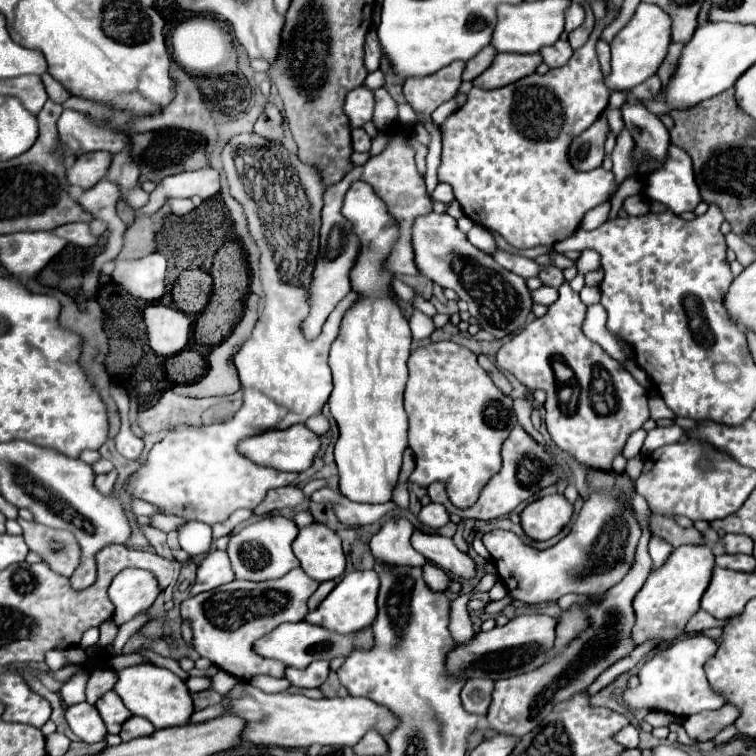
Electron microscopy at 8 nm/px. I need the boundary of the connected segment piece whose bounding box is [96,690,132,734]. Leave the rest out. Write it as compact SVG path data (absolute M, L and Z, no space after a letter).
M114 690L106 692L98 700L96 708L98 708L98 712L100 712L100 716L102 716L102 720L104 720L106 728L108 728L108 734L118 734L122 724L132 716L132 712L124 706L122 698Z

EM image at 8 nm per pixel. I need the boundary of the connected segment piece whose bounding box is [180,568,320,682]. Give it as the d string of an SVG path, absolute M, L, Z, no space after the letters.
M294 568L286 576L268 582L232 580L210 592L186 598L180 604L180 616L192 628L194 650L220 670L246 682L258 674L284 678L286 666L278 664L278 660L258 656L252 648L254 640L272 632L282 622L304 620L304 616L308 614L306 600L318 588L318 584L320 582L308 578L300 568Z

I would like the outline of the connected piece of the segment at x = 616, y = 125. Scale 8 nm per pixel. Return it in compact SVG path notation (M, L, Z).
M607 109L606 112L606 117L608 118L608 123L611 131L613 134L617 137L619 132L623 129L624 127L624 121L622 118L622 113L620 109Z

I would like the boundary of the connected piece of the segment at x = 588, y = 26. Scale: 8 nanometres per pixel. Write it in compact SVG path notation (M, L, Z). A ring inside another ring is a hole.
M582 6L584 10L586 10L586 20L584 20L584 24L578 28L578 30L572 30L570 34L568 34L568 42L570 42L570 46L576 50L576 48L580 48L586 40L588 40L588 36L590 36L590 32L592 32L592 26L594 26L594 14L592 14L592 10L590 10L590 6Z

